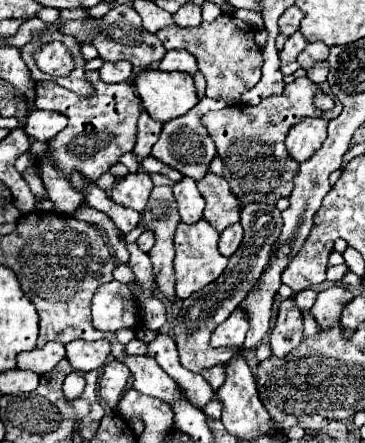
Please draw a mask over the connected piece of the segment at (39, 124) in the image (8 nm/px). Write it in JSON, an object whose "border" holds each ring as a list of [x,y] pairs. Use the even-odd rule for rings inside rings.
{"border":[[[34,110],[30,112],[26,120],[26,134],[38,142],[48,142],[52,140],[60,130],[64,130],[68,124],[64,114],[58,112],[46,112],[46,110]]]}

